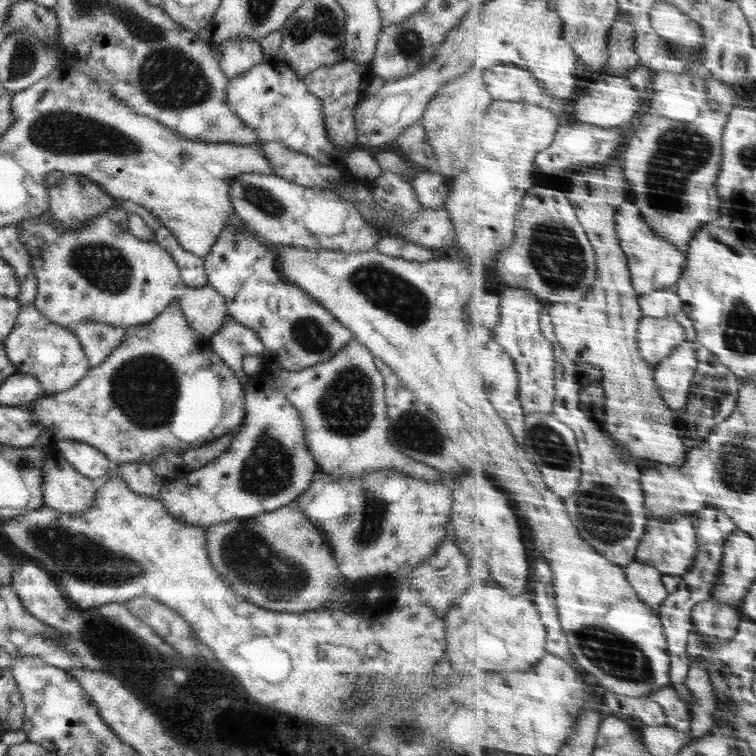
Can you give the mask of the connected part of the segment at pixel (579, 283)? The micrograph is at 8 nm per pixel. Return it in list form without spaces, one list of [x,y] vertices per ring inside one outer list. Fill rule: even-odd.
[[[538,184],[529,191],[525,198],[524,206],[518,212],[518,244],[510,250],[502,252],[496,260],[492,274],[510,286],[528,288],[538,296],[546,296],[546,300],[558,303],[574,303],[586,300],[589,291],[593,290],[598,278],[598,256],[589,234],[576,213],[574,204],[568,200],[566,192],[551,188],[547,184]]]

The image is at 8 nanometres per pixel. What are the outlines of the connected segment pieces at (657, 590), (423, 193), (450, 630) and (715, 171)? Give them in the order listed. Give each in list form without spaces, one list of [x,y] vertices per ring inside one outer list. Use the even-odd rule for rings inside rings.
[[[640,560],[625,569],[629,575],[629,581],[633,583],[642,600],[659,611],[671,594],[665,585],[665,573],[658,567]]]
[[[438,172],[421,173],[411,184],[420,205],[425,208],[444,208],[449,194],[448,178]]]
[[[495,580],[488,582],[488,586],[468,588],[450,610],[444,612],[442,620],[446,630],[446,659],[450,661],[450,669],[468,674],[486,672],[528,672],[534,670],[549,655],[548,628],[542,620],[538,606],[530,598],[522,598],[518,594],[510,594]]]
[[[660,71],[655,77],[647,109],[638,117],[638,126],[630,132],[624,148],[625,170],[636,190],[638,206],[642,206],[645,220],[656,233],[676,245],[684,246],[691,244],[705,225],[720,221],[724,206],[729,204],[717,185],[724,165],[724,132],[735,109],[738,92],[730,83],[701,74]],[[708,98],[718,98],[722,108],[710,104]]]

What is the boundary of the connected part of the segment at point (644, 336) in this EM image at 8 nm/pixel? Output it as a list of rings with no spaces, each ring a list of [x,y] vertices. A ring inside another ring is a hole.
[[[644,317],[641,320],[638,342],[642,356],[654,366],[670,357],[686,342],[686,328],[674,317]]]

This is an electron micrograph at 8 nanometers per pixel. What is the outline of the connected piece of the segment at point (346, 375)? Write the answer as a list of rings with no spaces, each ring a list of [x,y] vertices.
[[[354,339],[348,342],[344,346],[344,348],[338,350],[330,361],[318,363],[317,365],[295,371],[288,371],[288,369],[280,369],[275,368],[273,364],[266,364],[272,366],[272,382],[274,382],[274,386],[278,388],[286,396],[286,400],[290,400],[290,404],[298,410],[298,414],[300,414],[300,419],[302,420],[302,425],[304,426],[304,438],[306,443],[306,448],[310,451],[312,458],[314,458],[314,462],[317,464],[317,468],[322,470],[322,472],[326,472],[326,474],[330,474],[330,476],[340,478],[360,478],[360,476],[364,476],[364,474],[368,474],[368,472],[374,472],[374,470],[398,470],[400,474],[410,474],[412,478],[420,478],[424,480],[424,482],[434,482],[434,480],[440,480],[443,478],[445,474],[441,473],[439,470],[424,464],[423,462],[418,462],[410,456],[406,456],[406,454],[402,454],[402,452],[398,452],[392,444],[390,444],[389,437],[387,436],[387,431],[391,422],[389,421],[388,413],[386,413],[386,401],[385,398],[385,388],[384,388],[384,379],[382,378],[382,373],[378,370],[378,367],[374,364],[373,354],[364,346],[360,344],[358,340]]]

